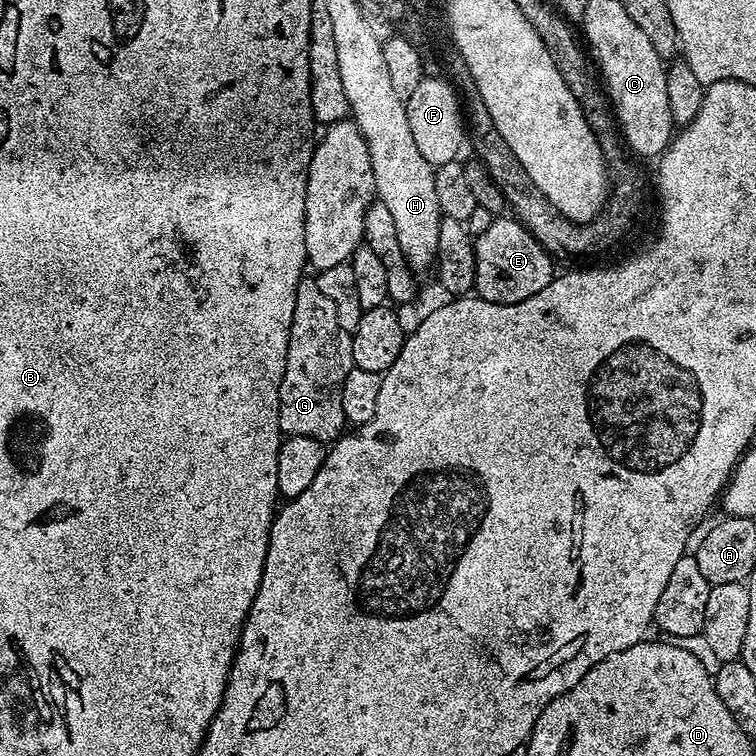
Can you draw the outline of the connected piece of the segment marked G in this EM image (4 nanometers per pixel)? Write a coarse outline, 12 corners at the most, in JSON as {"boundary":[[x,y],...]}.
{"boundary":[[301,278],[288,331],[281,433],[335,441],[352,333]]}

